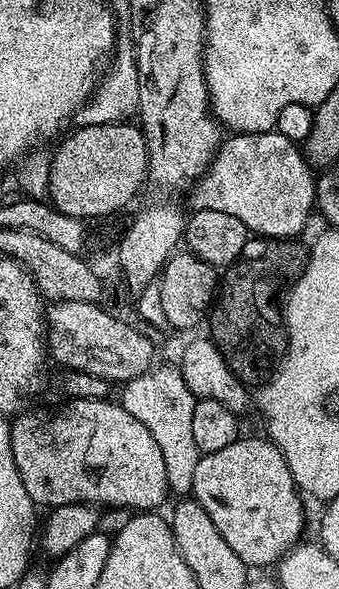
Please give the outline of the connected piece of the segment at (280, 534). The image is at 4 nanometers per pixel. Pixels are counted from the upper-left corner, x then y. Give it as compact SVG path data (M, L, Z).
M240 436L220 452L201 455L192 481L192 497L212 516L212 524L228 540L228 548L247 568L273 567L299 545L306 529L303 495L292 480L280 448L265 436Z

